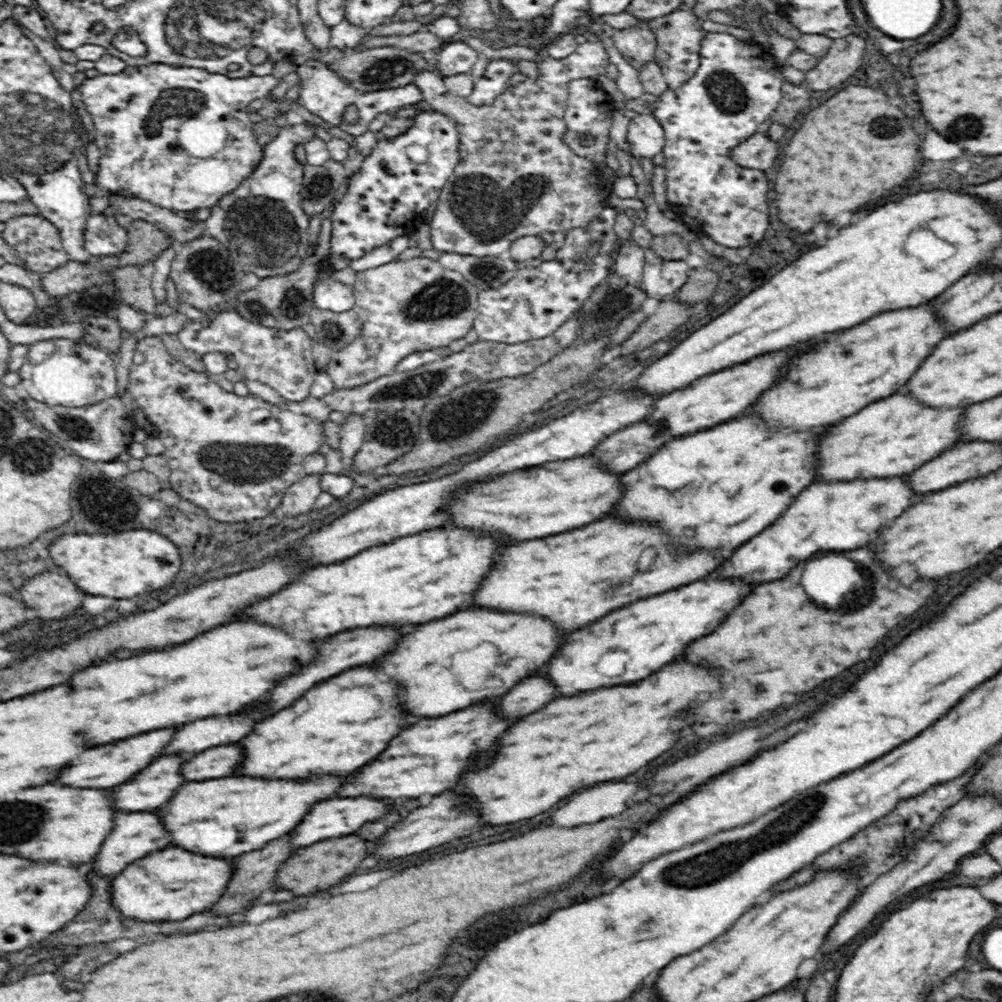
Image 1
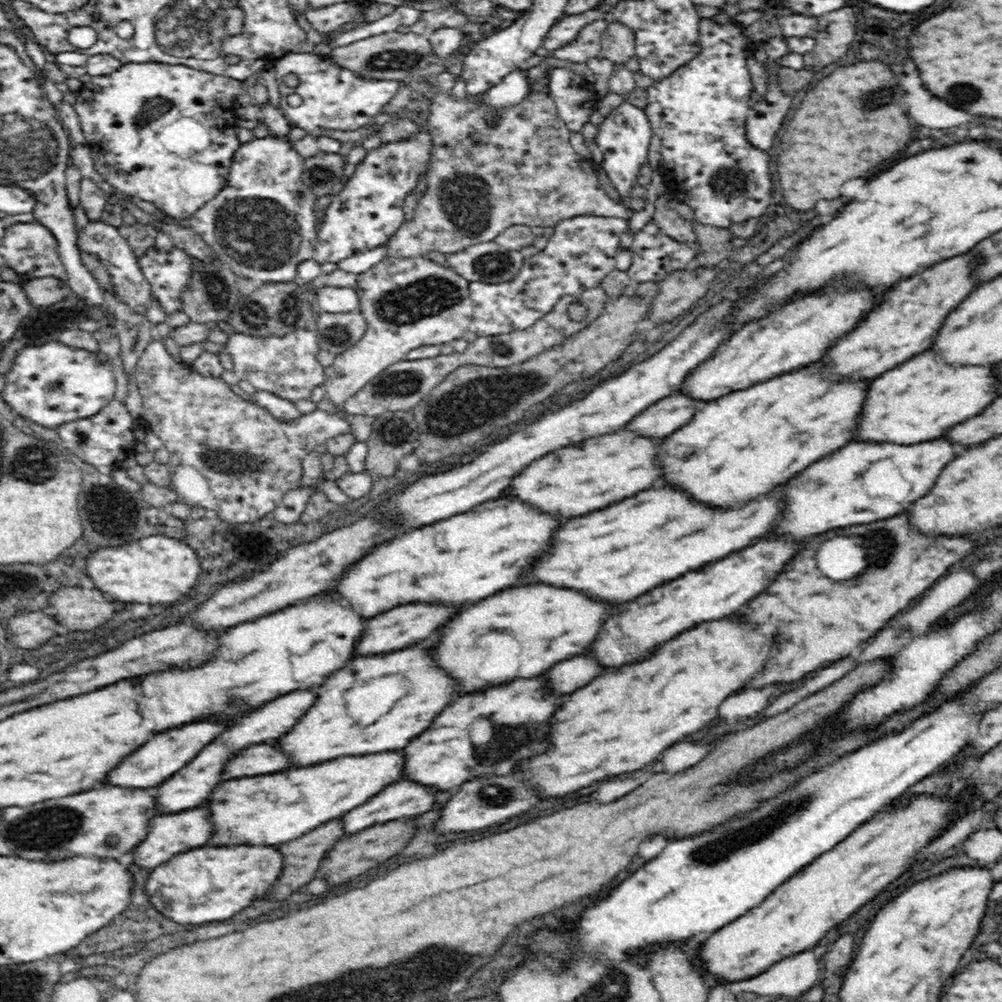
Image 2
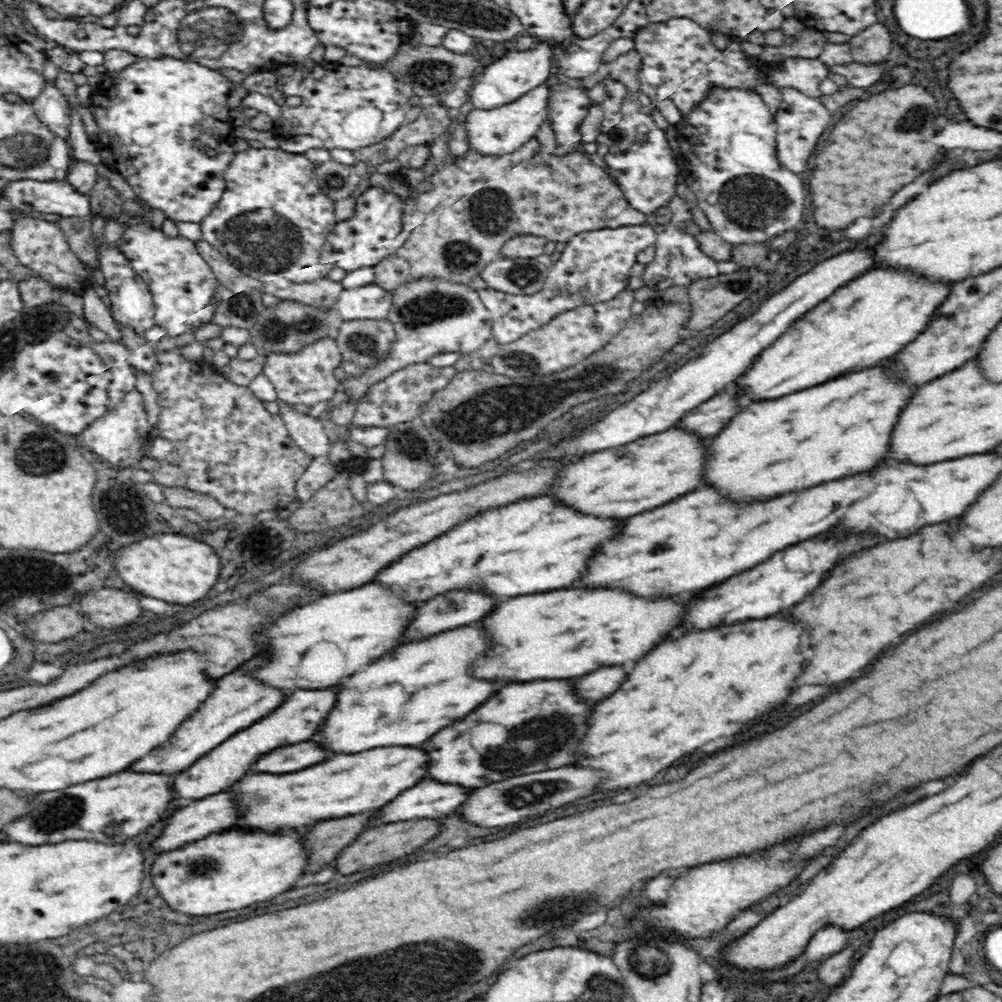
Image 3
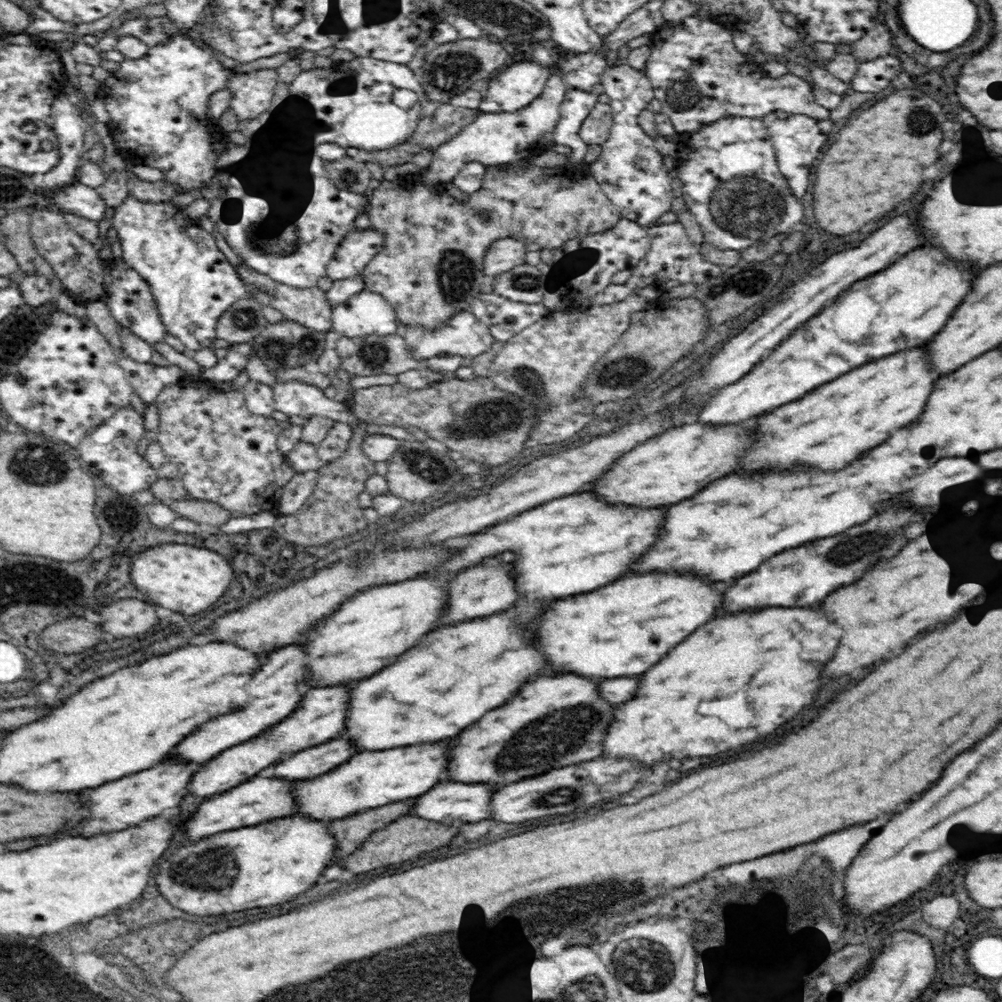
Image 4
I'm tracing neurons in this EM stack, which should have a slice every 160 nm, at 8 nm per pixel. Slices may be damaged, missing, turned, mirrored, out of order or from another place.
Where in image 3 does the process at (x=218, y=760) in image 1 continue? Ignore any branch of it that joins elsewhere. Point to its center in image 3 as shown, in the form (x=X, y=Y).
(x=343, y=786)

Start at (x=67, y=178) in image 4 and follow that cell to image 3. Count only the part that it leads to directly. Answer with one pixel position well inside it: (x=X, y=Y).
(x=52, y=107)

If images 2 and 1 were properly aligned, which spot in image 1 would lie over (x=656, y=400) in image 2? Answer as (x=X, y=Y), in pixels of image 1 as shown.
(x=658, y=418)

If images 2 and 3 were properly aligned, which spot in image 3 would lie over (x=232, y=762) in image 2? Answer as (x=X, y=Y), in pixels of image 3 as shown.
(x=227, y=758)

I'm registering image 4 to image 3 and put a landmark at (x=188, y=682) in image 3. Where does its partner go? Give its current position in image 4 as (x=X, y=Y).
(x=180, y=686)

